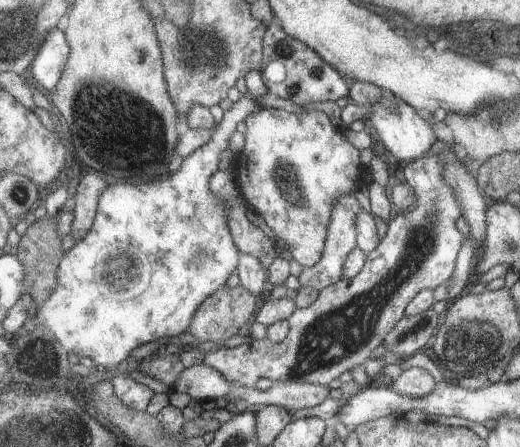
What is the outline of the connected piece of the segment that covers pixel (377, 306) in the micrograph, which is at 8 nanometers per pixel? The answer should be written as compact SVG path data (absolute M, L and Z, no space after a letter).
M437 156L431 158L419 158L403 166L405 180L409 186L415 188L419 204L413 210L405 210L401 216L397 216L389 224L387 236L381 240L381 244L367 256L365 268L353 278L353 280L339 280L337 284L321 290L317 302L309 306L307 310L297 310L291 316L291 332L281 344L271 344L271 340L247 340L241 348L219 348L211 350L203 356L203 366L209 366L223 374L227 380L237 382L241 386L255 388L255 382L259 378L267 378L273 382L301 382L301 384L317 384L327 386L333 380L337 380L343 372L351 372L351 368L359 364L367 364L367 360L375 358L381 348L383 340L389 336L389 332L399 324L403 316L409 312L409 304L417 300L419 292L425 292L427 288L435 290L443 282L447 282L455 274L457 256L461 252L463 236L457 230L457 220L463 216L451 188L443 182L443 166Z

